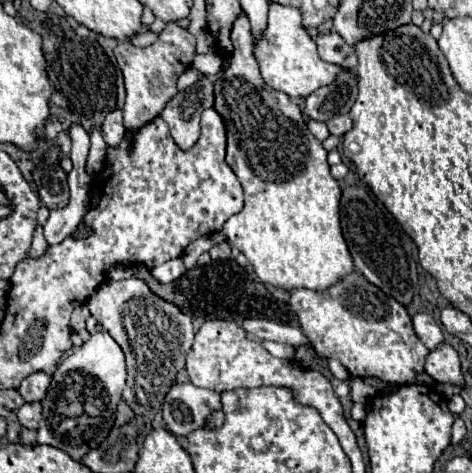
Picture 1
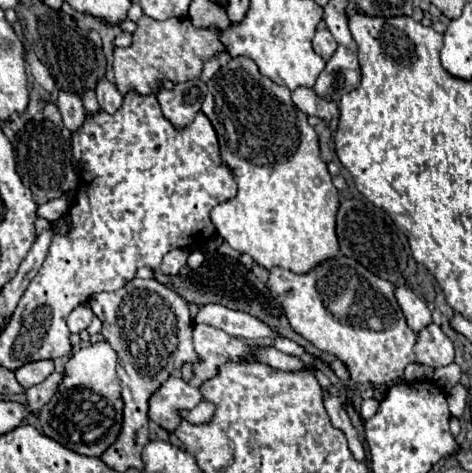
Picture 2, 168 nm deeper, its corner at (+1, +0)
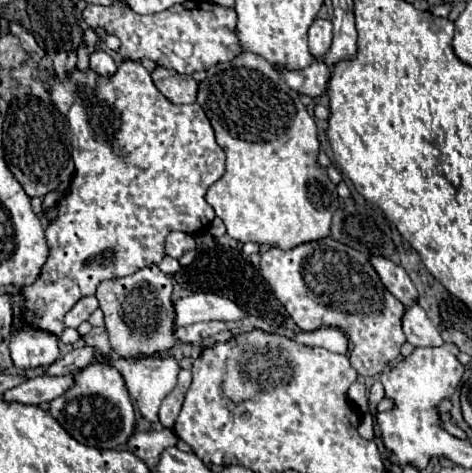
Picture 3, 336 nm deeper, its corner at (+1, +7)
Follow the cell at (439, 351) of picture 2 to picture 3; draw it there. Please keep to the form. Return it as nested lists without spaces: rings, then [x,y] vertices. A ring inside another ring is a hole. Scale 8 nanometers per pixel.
[[[409,305],[401,317],[403,323],[403,333],[407,341],[415,347],[437,347],[443,343],[437,325],[431,323],[427,313],[417,305]]]

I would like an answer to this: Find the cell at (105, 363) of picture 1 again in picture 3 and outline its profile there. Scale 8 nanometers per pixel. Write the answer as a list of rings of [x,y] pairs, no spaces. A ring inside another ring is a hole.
[[[95,359],[83,371],[79,371],[75,385],[65,391],[61,397],[53,399],[49,413],[65,427],[65,431],[83,445],[97,449],[121,449],[127,445],[129,437],[135,431],[135,409],[127,393],[121,373],[105,365],[101,359]]]

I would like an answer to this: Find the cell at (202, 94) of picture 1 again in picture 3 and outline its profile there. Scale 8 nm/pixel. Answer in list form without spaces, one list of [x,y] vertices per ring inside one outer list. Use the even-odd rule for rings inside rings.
[[[157,67],[155,71],[151,71],[151,77],[153,77],[155,87],[157,87],[171,103],[175,103],[175,105],[185,105],[185,103],[193,103],[193,101],[195,101],[199,83],[197,83],[191,75],[175,73],[175,69]]]

